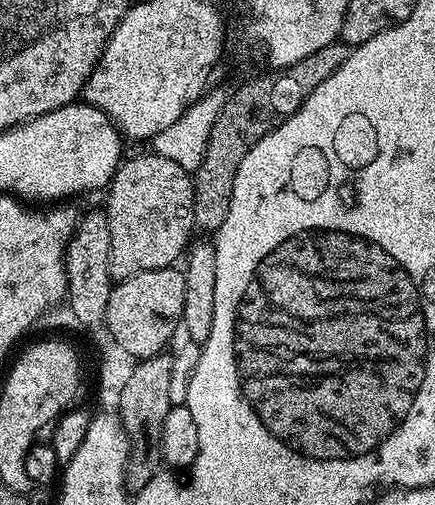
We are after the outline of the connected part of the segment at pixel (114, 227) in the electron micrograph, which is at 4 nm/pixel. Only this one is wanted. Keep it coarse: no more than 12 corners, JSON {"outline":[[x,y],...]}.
{"outline":[[125,159],[106,189],[116,282],[173,267],[193,239],[192,176]]}

